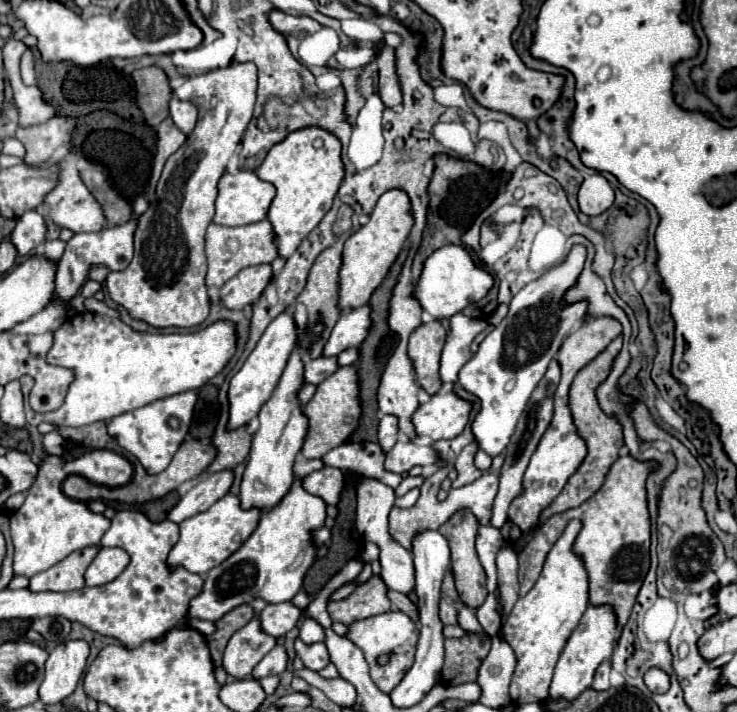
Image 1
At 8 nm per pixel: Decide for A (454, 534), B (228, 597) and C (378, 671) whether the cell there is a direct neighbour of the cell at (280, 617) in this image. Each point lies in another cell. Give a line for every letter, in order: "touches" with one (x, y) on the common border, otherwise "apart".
A: apart
B: touches (279, 602)
C: apart

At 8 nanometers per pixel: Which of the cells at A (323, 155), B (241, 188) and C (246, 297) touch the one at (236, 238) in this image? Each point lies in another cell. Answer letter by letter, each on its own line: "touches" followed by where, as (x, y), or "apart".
A: touches (274, 234)
B: touches (238, 225)
C: touches (243, 268)

